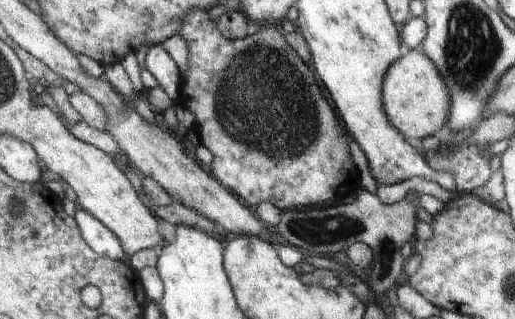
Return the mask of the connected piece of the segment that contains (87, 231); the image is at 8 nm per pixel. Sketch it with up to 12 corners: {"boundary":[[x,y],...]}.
{"boundary":[[89,212],[74,220],[98,256],[131,265],[119,238]]}

